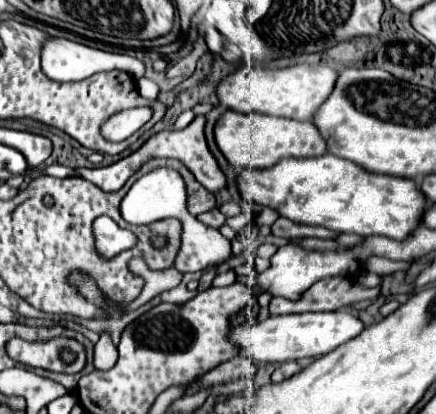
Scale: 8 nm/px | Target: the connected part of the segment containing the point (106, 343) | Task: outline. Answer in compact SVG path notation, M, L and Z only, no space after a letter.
M102 334L98 344L94 346L94 368L96 370L110 370L118 360L118 350L112 344L108 334Z

